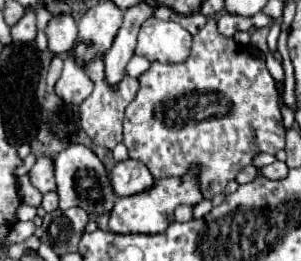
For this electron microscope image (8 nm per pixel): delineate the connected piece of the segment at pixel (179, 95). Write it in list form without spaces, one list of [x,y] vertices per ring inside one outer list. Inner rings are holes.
[[[207,18],[207,24],[203,26],[203,30],[199,30],[199,32],[193,36],[193,48],[191,48],[191,54],[189,54],[189,58],[187,58],[185,62],[181,62],[181,64],[153,62],[151,68],[149,68],[145,74],[139,76],[139,84],[141,84],[141,86],[139,86],[139,92],[137,92],[135,100],[133,100],[133,102],[127,106],[127,110],[125,110],[125,120],[123,120],[123,142],[125,142],[127,150],[129,150],[129,158],[135,158],[135,160],[141,160],[143,164],[147,164],[147,168],[151,170],[151,174],[153,174],[157,180],[159,180],[159,178],[169,178],[169,176],[179,178],[179,176],[187,174],[189,168],[197,166],[197,168],[199,168],[199,172],[197,172],[197,182],[199,182],[201,194],[203,194],[203,198],[209,198],[209,200],[211,200],[215,194],[221,194],[221,192],[225,190],[225,184],[227,184],[229,180],[233,180],[233,178],[239,174],[239,170],[241,170],[243,166],[251,164],[251,158],[253,158],[255,154],[259,154],[259,152],[275,154],[277,150],[285,148],[285,126],[283,126],[281,116],[279,116],[277,90],[275,90],[275,82],[273,82],[273,78],[271,78],[271,74],[269,74],[265,62],[259,60],[257,56],[253,56],[247,48],[239,46],[233,38],[227,38],[227,36],[219,34],[215,18]],[[191,94],[197,94],[197,96],[213,94],[213,96],[215,96],[215,102],[211,102],[209,106],[205,106],[203,110],[199,110],[199,112],[197,112],[199,116],[191,116],[191,110],[193,110],[193,108],[185,108],[185,110],[179,108],[179,104],[185,104],[185,102],[181,102],[181,100],[183,100],[185,96],[191,96]]]

